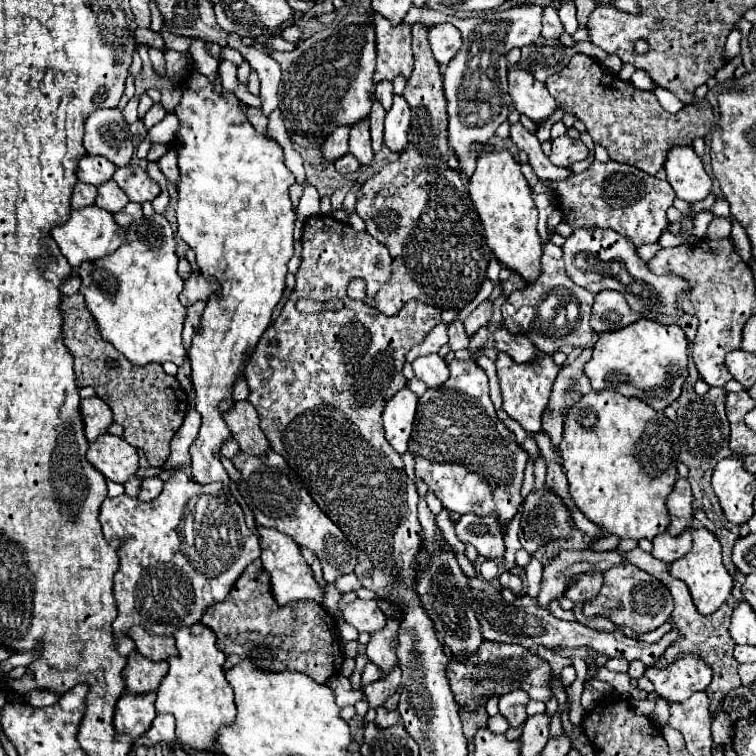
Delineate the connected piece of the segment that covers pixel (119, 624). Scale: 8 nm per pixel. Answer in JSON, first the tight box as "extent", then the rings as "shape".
{"extent":[100,470,260,658],"shape":[[[176,470],[164,484],[162,494],[152,502],[140,502],[122,494],[116,498],[106,498],[100,508],[104,538],[118,538],[122,542],[118,548],[120,568],[114,574],[114,598],[118,602],[114,642],[118,654],[124,658],[136,652],[136,644],[128,636],[130,628],[142,626],[154,634],[172,636],[178,628],[200,622],[202,614],[210,606],[220,604],[230,594],[244,568],[260,556],[258,536],[248,528],[242,508],[228,502],[224,492],[220,492],[220,484],[198,484],[188,478],[184,470]]]}

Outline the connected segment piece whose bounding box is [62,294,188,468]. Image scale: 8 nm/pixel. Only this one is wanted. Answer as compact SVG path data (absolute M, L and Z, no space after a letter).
M64 296L64 342L76 360L76 380L80 386L92 386L114 412L114 422L124 428L124 440L142 450L154 468L160 468L170 452L170 440L184 422L188 404L186 394L174 376L168 376L160 364L136 368L106 342L96 326L84 296Z

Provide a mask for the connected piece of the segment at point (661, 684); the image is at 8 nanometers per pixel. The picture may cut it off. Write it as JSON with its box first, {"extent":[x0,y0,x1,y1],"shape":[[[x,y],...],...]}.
{"extent":[644,654,712,702],"shape":[[[682,654],[666,668],[648,666],[644,676],[668,702],[684,702],[694,692],[708,688],[712,680],[712,668],[698,654]]]}

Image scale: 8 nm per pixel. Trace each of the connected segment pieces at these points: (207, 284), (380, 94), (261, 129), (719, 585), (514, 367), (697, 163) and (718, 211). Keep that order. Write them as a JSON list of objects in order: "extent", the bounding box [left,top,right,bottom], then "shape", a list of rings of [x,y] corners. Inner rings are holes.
[{"extent":[180,272,218,306],"shape":[[[190,272],[190,276],[184,280],[184,290],[180,292],[180,302],[186,306],[192,306],[198,300],[208,300],[212,292],[218,292],[216,280],[204,276],[202,272]]]},{"extent":[376,80,394,110],"shape":[[[384,80],[384,82],[378,82],[378,84],[376,84],[376,100],[384,106],[384,110],[390,110],[390,106],[392,106],[392,96],[394,96],[394,92],[392,92],[392,82]]]},{"extent":[242,104,270,138],"shape":[[[242,104],[242,106],[244,106],[244,110],[246,110],[246,114],[248,114],[248,120],[250,120],[252,126],[256,128],[256,132],[262,134],[262,136],[268,136],[268,138],[270,138],[268,128],[266,128],[268,118],[266,118],[258,108],[254,108],[254,106],[246,106],[246,104]]]},{"extent":[670,528,734,616],"shape":[[[706,528],[692,530],[692,542],[694,542],[694,548],[684,558],[670,564],[670,574],[674,578],[686,582],[698,612],[708,616],[708,614],[714,614],[730,598],[734,580],[722,562],[722,546],[710,530],[706,530]]]},{"extent":[496,352,560,434],"shape":[[[498,352],[496,358],[496,368],[498,368],[498,378],[500,378],[500,388],[502,388],[502,398],[504,398],[504,412],[516,420],[528,434],[540,432],[542,430],[542,412],[548,406],[548,396],[552,392],[552,384],[560,372],[560,366],[554,364],[550,354],[542,354],[536,360],[528,364],[518,364],[514,362],[506,352]]]},{"extent":[664,146,712,204],"shape":[[[692,146],[668,152],[664,170],[668,174],[666,180],[680,200],[694,204],[704,200],[712,190],[712,178],[706,174],[702,160],[696,156]]]},{"extent":[710,194,730,218],"shape":[[[722,194],[716,196],[716,204],[714,204],[710,210],[712,210],[714,216],[718,216],[718,218],[728,218],[728,216],[730,216],[730,206],[728,206],[726,198],[722,198]]]}]

